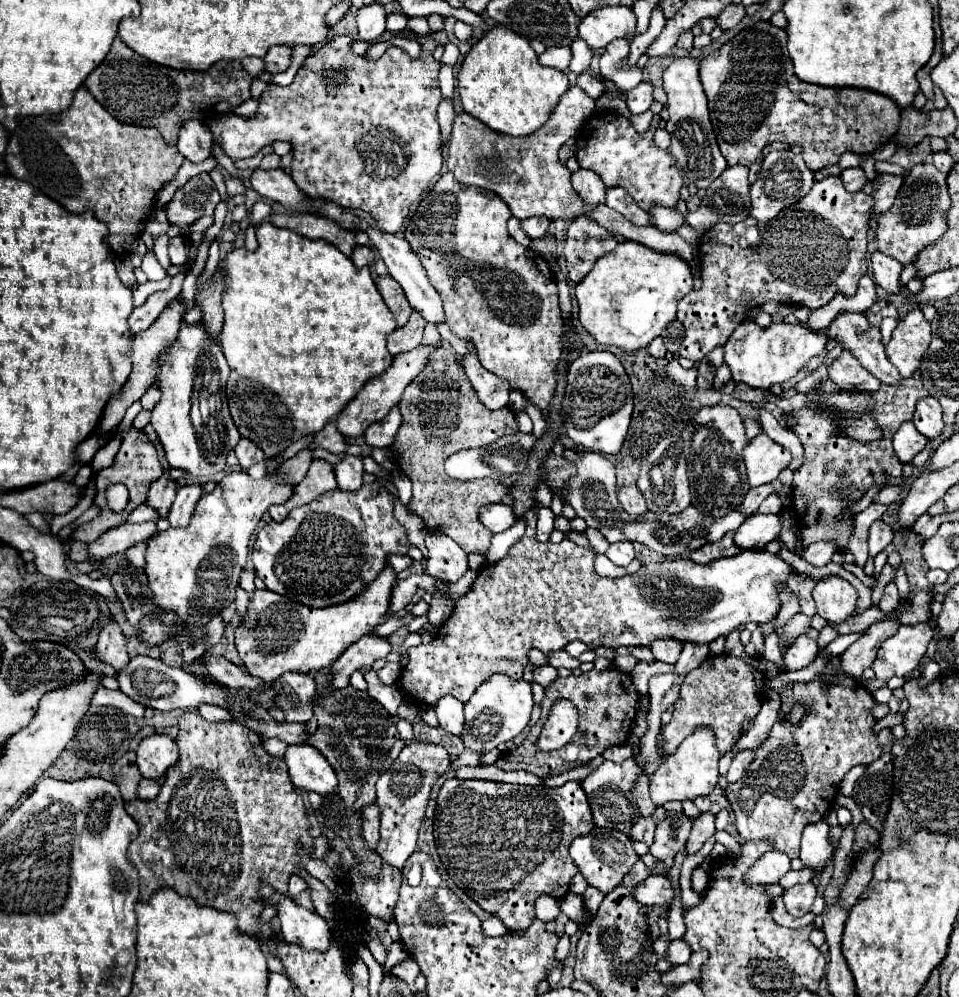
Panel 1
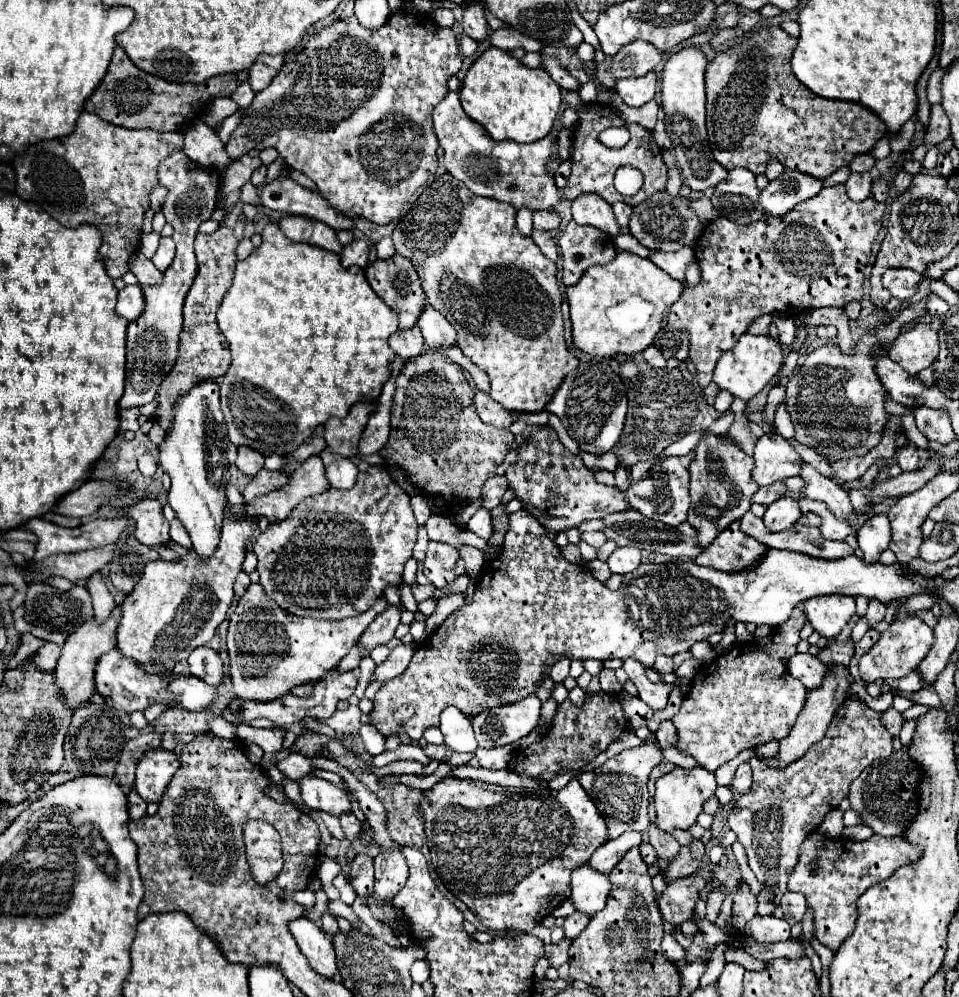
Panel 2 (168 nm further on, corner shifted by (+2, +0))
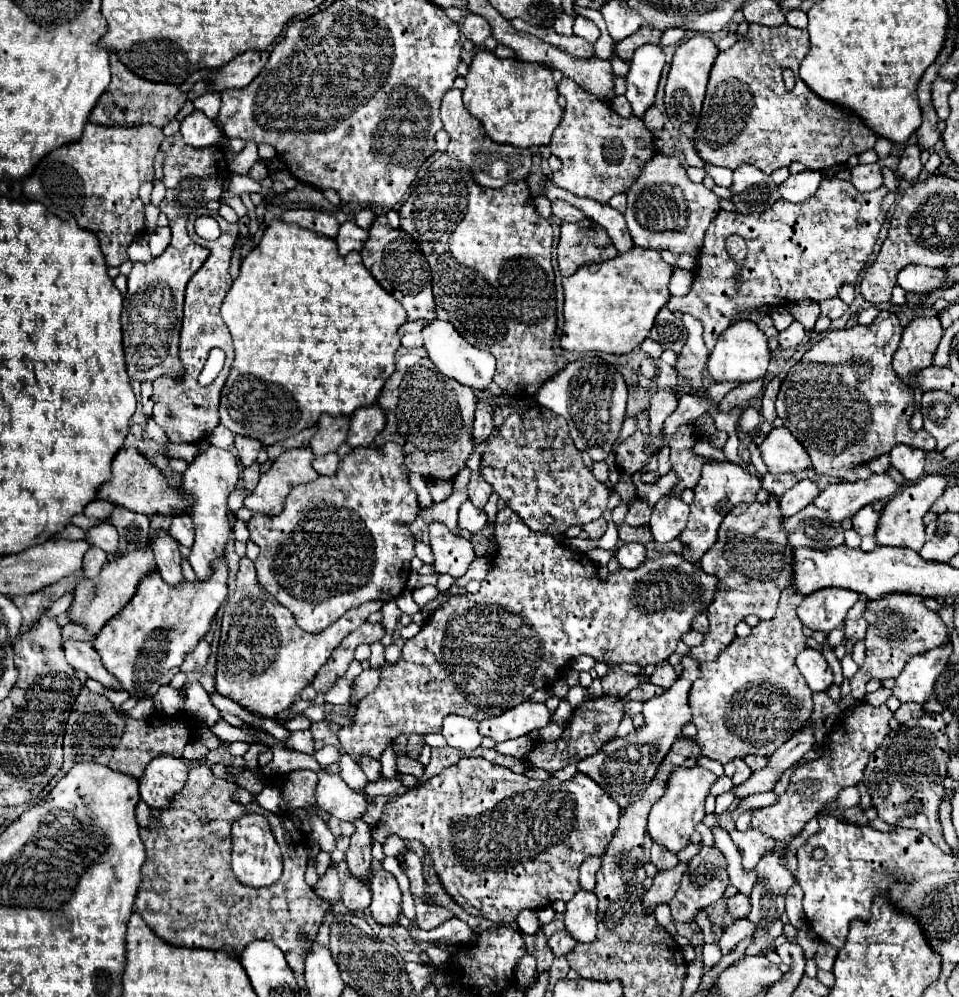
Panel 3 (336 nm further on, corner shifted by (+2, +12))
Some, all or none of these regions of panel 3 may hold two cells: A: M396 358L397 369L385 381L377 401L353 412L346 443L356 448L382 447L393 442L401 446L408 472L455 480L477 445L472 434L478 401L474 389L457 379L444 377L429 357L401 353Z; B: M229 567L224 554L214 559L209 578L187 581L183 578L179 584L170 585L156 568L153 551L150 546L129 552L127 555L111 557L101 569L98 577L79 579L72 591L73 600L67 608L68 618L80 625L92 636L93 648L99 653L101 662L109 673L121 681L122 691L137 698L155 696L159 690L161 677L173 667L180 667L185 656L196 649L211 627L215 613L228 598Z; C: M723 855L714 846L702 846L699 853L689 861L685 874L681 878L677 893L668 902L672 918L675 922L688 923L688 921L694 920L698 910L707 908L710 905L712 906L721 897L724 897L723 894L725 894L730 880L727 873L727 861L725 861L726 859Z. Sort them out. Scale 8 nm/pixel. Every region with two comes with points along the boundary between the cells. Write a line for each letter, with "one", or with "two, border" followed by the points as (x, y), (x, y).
A: two, border (376, 401), (384, 412), (385, 424), (373, 440), (373, 444)
B: two, border (156, 568), (153, 568), (140, 579), (130, 599), (100, 629), (95, 638)
C: one

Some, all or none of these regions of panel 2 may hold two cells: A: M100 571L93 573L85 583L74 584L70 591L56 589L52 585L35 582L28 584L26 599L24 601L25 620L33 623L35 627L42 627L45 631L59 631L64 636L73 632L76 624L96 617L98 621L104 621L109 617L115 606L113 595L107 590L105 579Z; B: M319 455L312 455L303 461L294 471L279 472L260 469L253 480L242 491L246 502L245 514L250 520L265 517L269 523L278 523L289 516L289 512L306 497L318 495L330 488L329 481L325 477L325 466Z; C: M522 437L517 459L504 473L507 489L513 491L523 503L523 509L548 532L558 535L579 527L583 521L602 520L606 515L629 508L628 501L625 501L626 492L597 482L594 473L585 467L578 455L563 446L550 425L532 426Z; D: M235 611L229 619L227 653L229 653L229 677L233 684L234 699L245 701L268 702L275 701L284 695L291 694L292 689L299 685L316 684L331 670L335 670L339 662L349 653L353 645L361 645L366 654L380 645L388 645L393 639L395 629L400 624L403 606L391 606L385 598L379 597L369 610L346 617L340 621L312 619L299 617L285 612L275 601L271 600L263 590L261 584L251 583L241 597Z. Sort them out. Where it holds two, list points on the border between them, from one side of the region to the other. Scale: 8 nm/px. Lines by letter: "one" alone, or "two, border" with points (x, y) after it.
A: two, border (83, 583), (82, 585), (90, 596), (94, 616)
B: two, border (288, 473), (288, 479), (284, 484), (264, 494), (255, 496), (246, 503)
C: one
D: two, border (388, 605), (364, 629), (356, 644)

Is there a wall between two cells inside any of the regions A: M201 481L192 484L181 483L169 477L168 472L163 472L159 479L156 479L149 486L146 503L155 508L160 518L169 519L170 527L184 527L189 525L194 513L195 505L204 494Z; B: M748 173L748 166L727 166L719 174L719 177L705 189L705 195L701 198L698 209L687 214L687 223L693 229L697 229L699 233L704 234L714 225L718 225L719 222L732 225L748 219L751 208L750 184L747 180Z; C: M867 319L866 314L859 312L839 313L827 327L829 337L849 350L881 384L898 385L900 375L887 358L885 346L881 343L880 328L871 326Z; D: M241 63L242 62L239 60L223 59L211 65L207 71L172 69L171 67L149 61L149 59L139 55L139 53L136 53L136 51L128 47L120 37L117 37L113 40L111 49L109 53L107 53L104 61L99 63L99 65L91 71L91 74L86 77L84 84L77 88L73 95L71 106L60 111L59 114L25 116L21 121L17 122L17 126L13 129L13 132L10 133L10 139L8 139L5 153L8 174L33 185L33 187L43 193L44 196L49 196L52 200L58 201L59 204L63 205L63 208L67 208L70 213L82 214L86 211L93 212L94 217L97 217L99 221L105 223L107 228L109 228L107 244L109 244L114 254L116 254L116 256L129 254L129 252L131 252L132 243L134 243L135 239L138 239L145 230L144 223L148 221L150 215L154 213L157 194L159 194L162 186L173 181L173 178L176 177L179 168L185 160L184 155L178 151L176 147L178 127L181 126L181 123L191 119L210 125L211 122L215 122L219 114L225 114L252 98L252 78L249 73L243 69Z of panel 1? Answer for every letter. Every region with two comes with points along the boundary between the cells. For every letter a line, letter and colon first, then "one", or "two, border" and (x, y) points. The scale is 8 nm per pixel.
A: two, border (183, 483), (176, 490), (166, 516)
B: one
C: one
D: two, border (84, 83), (91, 95), (119, 121), (155, 127), (168, 144), (175, 145)

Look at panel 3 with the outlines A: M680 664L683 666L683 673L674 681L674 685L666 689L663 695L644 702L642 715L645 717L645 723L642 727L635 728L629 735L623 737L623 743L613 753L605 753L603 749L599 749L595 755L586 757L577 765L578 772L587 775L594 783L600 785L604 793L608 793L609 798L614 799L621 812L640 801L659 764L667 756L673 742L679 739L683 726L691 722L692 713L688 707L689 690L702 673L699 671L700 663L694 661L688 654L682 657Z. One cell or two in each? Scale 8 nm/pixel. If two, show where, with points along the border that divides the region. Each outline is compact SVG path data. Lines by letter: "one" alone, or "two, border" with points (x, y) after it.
A: one

